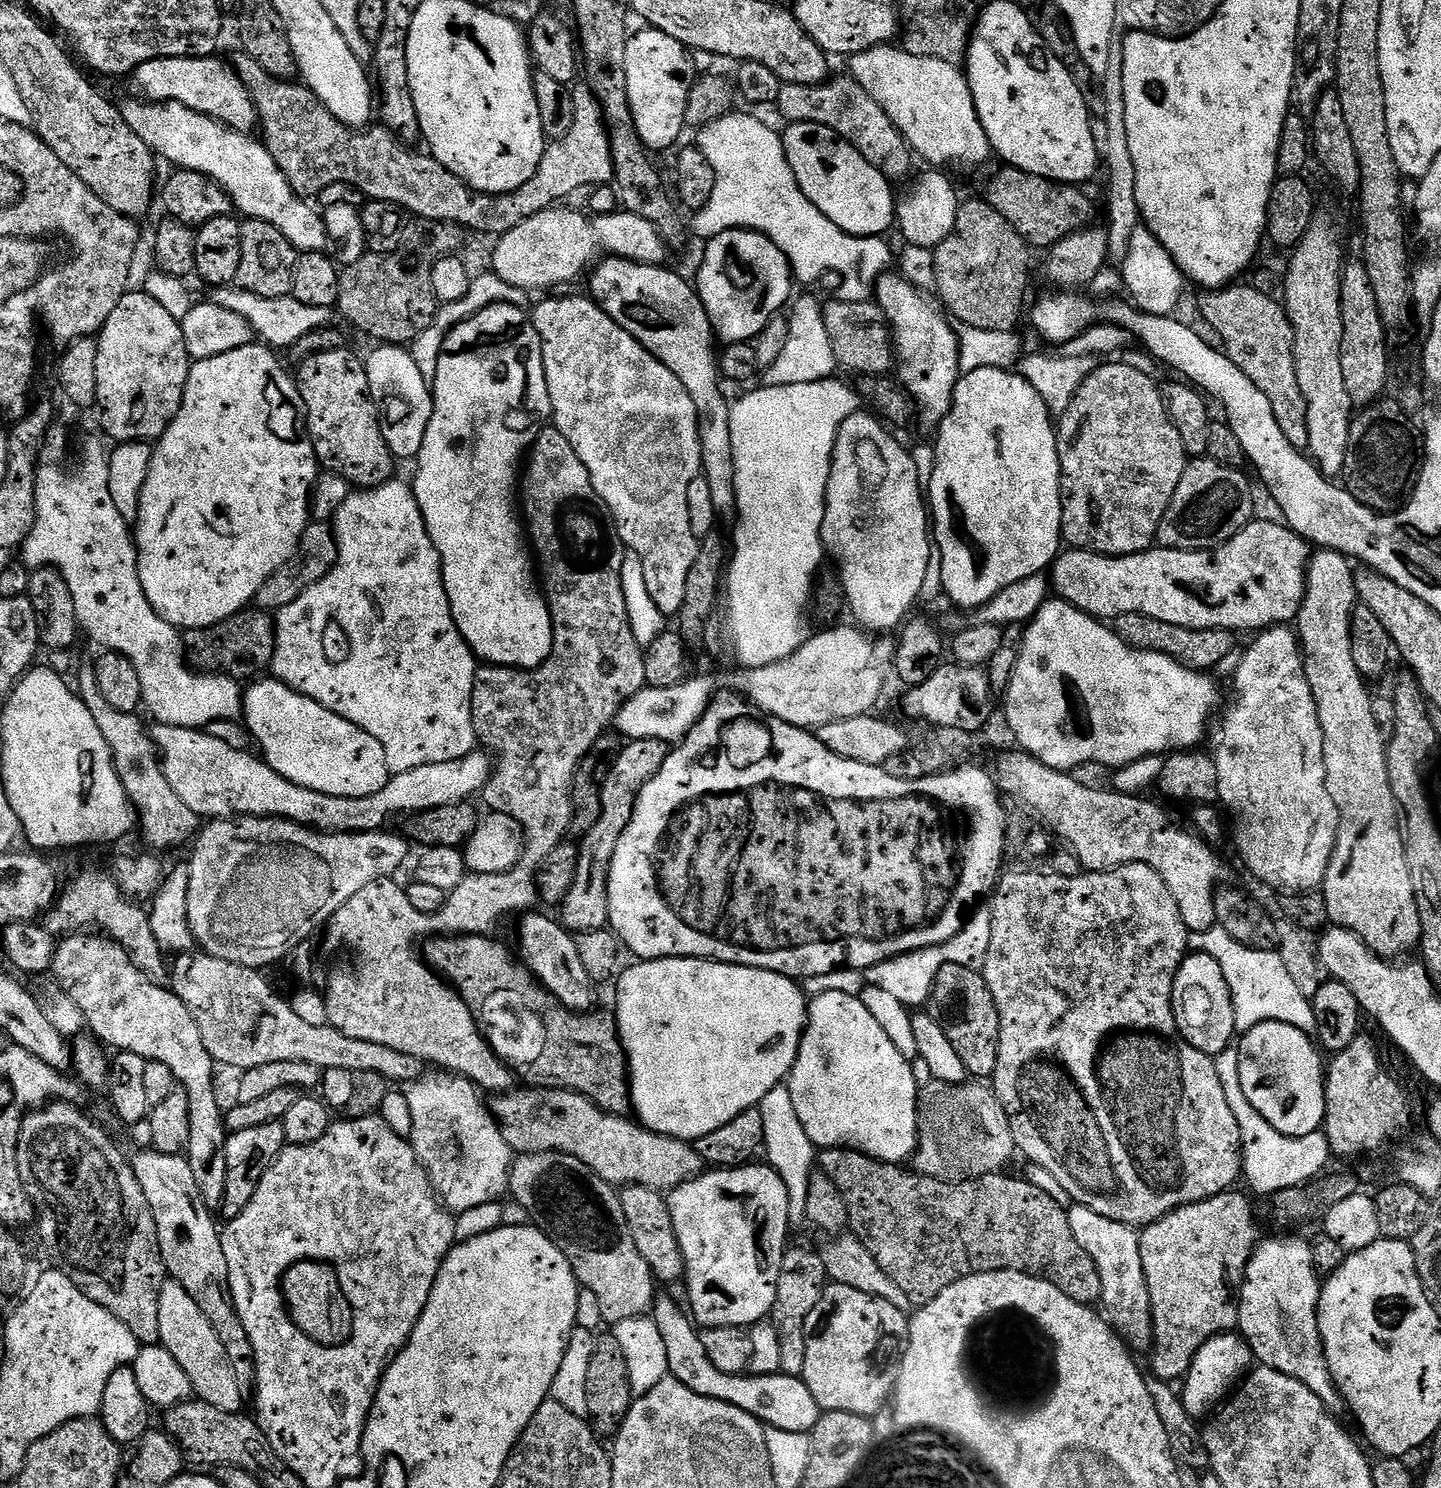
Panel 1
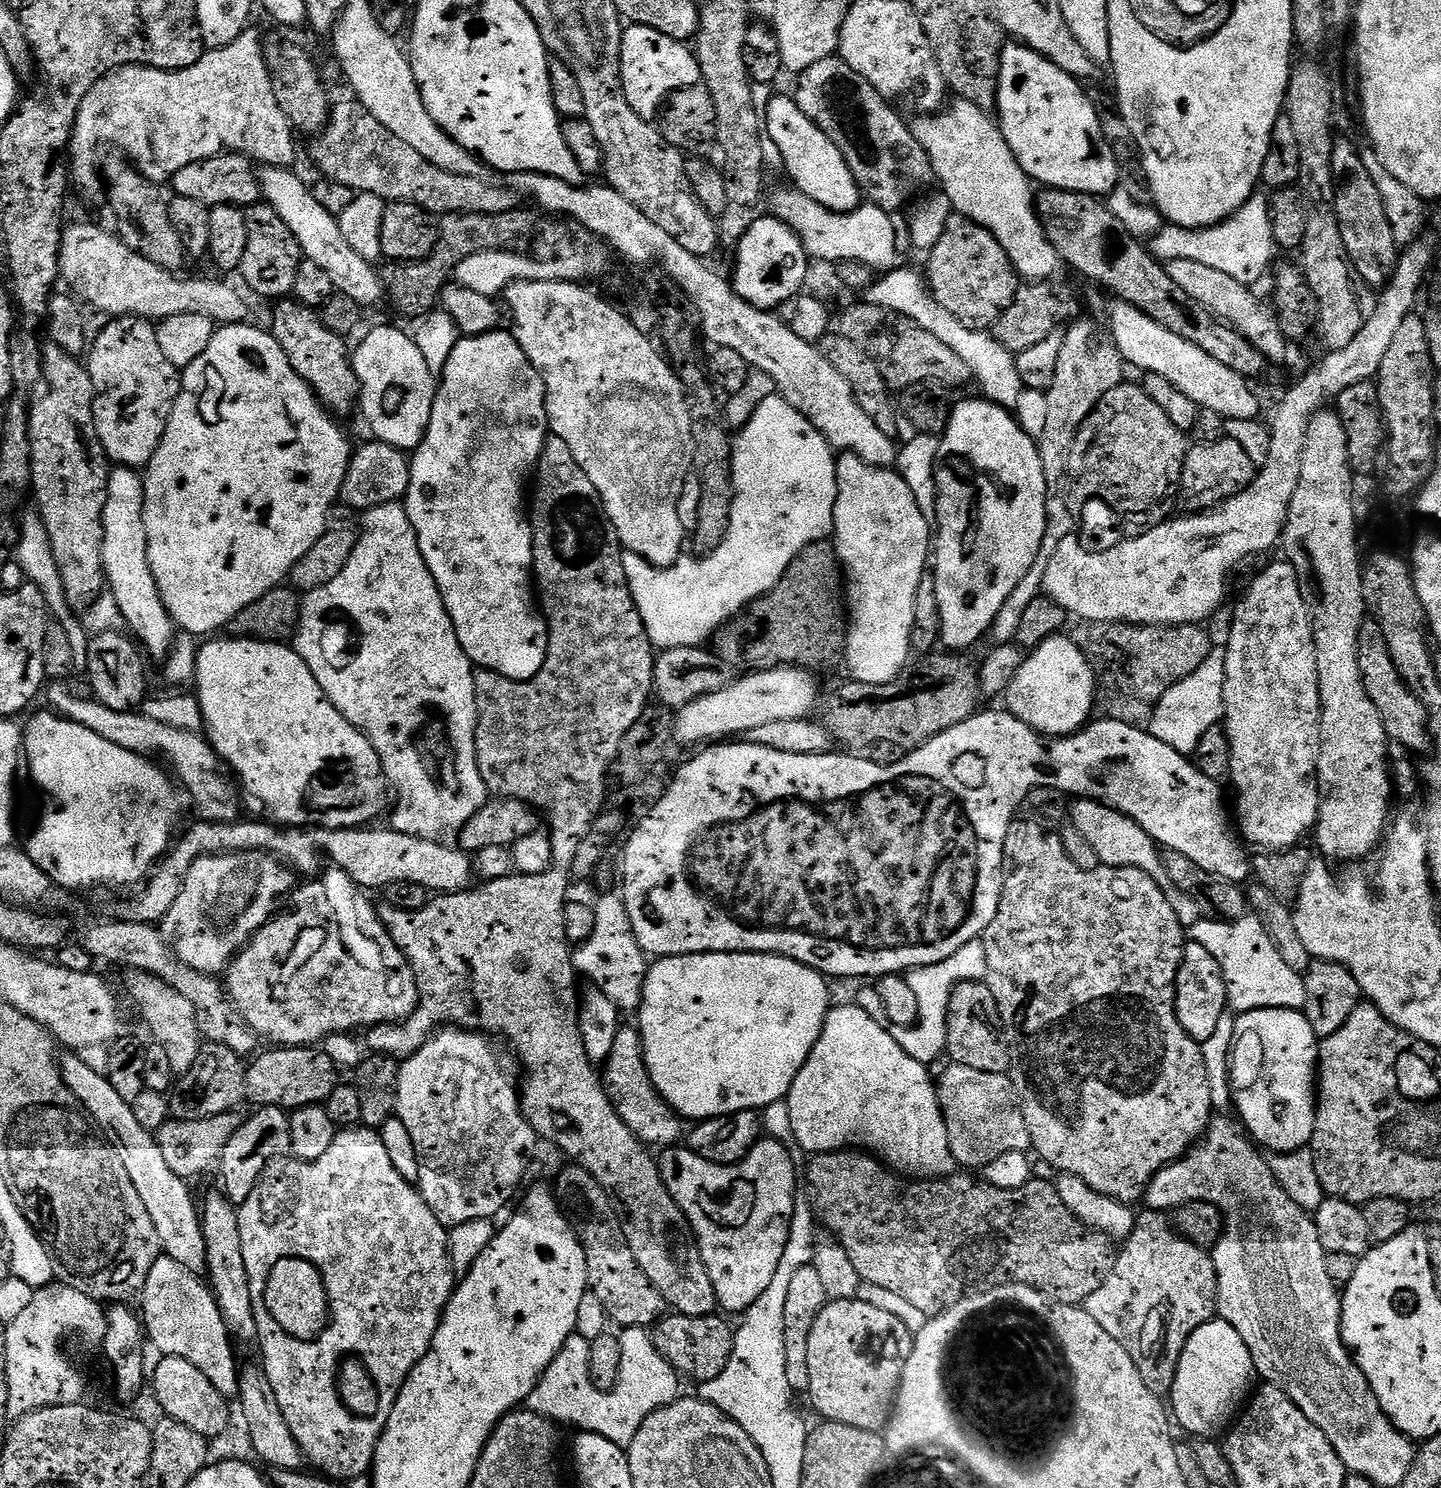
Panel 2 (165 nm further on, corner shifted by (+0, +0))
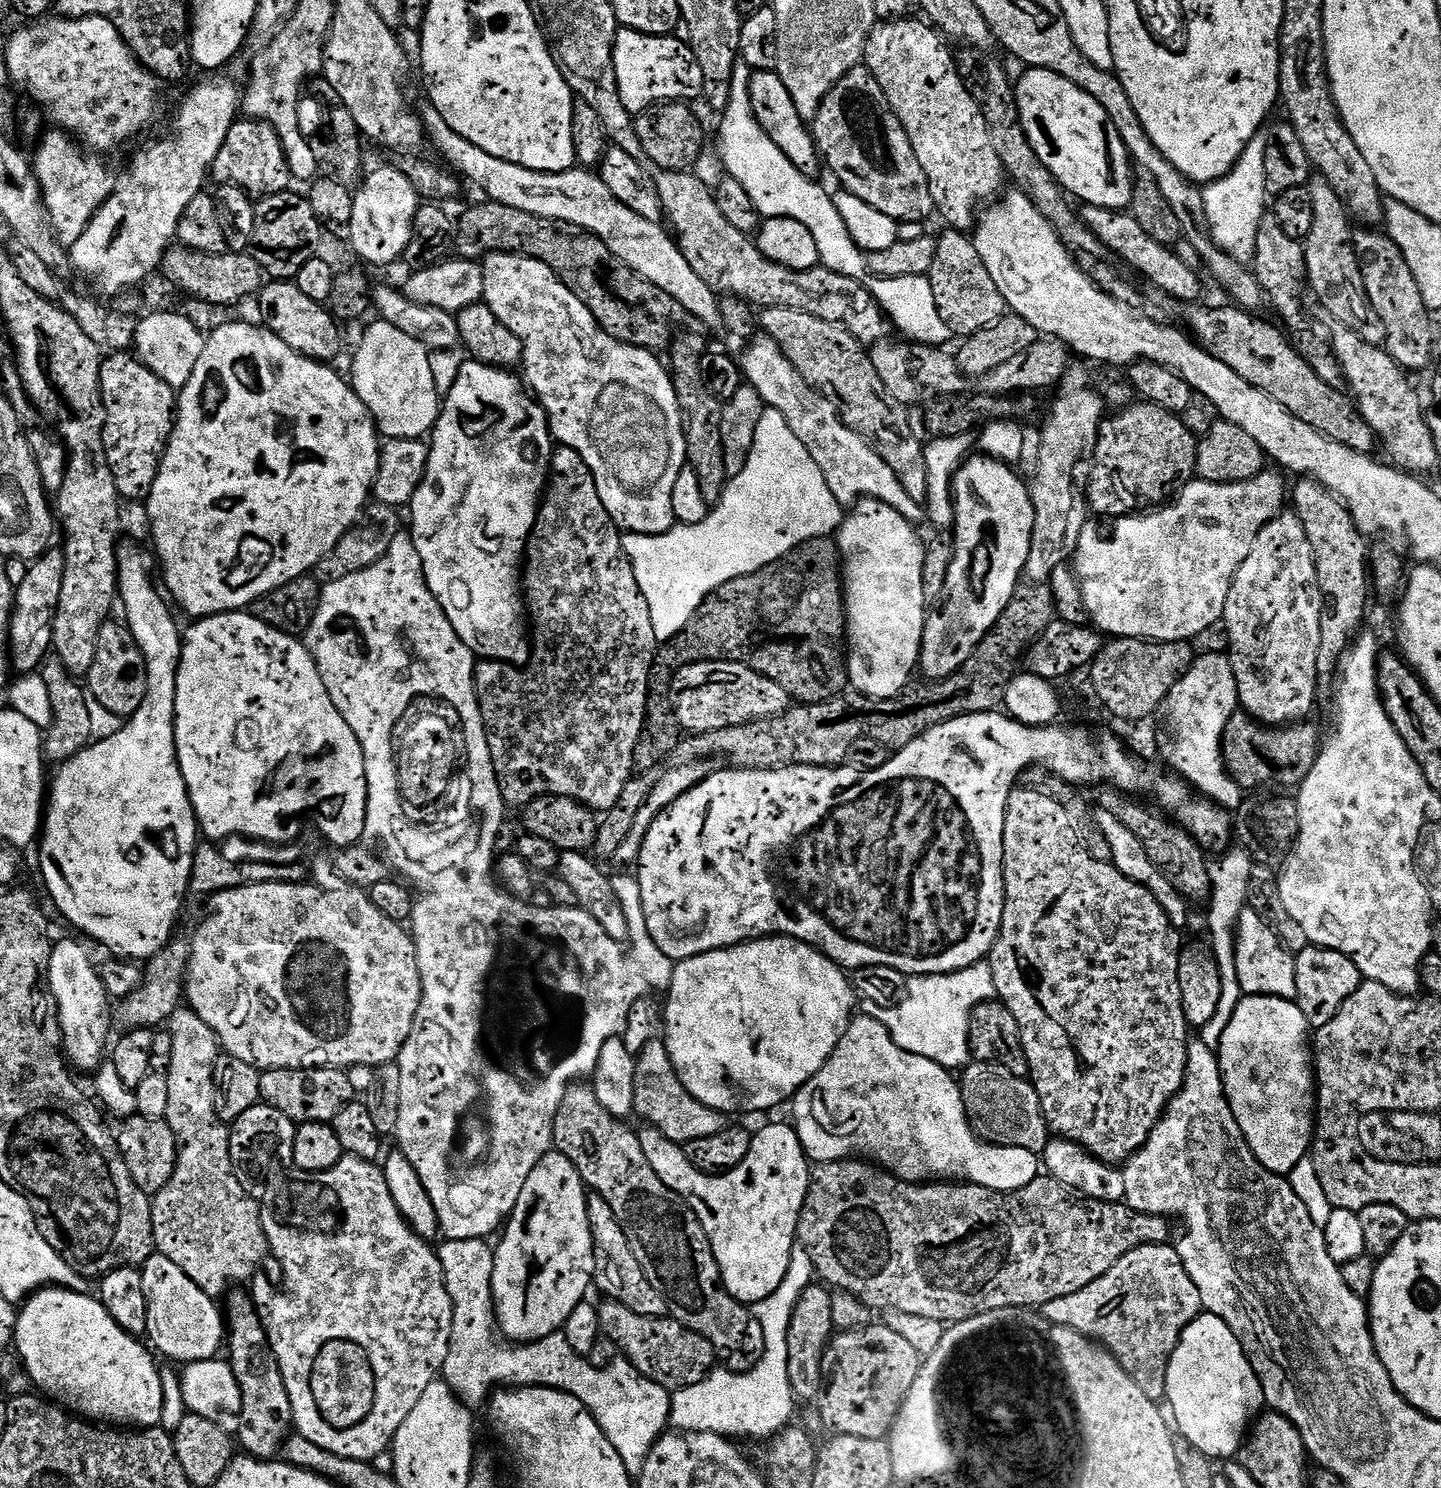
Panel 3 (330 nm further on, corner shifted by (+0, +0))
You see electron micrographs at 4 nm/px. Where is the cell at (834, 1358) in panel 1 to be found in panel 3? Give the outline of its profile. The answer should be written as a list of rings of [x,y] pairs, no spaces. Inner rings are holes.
[[[874,1322],[853,1332],[833,1335],[822,1358],[824,1387],[818,1401],[820,1420],[829,1428],[829,1433],[837,1436],[883,1440],[891,1433],[894,1422],[902,1414],[903,1408],[900,1407],[909,1403],[908,1395],[919,1376],[922,1376],[922,1358],[918,1350],[913,1350],[900,1335],[894,1334],[894,1330],[890,1330],[882,1322]]]

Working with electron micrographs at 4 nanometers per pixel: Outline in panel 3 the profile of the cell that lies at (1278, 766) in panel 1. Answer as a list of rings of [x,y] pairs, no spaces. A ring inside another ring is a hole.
[[[1281,511],[1261,530],[1250,554],[1246,554],[1246,562],[1238,566],[1238,574],[1234,574],[1234,582],[1230,582],[1230,594],[1226,594],[1223,618],[1229,632],[1227,655],[1237,683],[1235,695],[1239,699],[1239,707],[1260,723],[1291,726],[1311,717],[1308,715],[1316,700],[1324,605],[1320,587],[1316,585],[1314,550],[1310,550],[1306,530],[1295,511]]]

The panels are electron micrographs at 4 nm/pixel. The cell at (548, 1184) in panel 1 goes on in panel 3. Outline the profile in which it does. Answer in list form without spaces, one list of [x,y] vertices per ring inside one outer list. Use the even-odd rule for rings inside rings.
[[[593,1191],[588,1192],[588,1217],[596,1255],[595,1287],[600,1287],[607,1299],[616,1300],[622,1306],[634,1310],[634,1314],[667,1317],[668,1304],[662,1294],[658,1294],[658,1290],[650,1286],[646,1274],[642,1274],[642,1266],[638,1266],[638,1258],[634,1258],[634,1250],[630,1250],[630,1242],[626,1242],[626,1234],[622,1234],[622,1226],[618,1218],[614,1218],[614,1210],[610,1210],[606,1198]]]

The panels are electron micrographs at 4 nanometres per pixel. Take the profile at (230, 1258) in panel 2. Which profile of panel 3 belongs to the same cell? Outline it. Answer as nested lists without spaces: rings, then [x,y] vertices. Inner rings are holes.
[[[232,1290],[227,1293],[227,1300],[226,1359],[232,1365],[234,1378],[238,1380],[238,1390],[242,1390],[242,1414],[235,1435],[239,1447],[241,1444],[247,1455],[257,1460],[271,1461],[275,1457],[272,1455],[283,1449],[285,1440],[294,1428],[290,1394],[286,1390],[286,1382],[282,1382],[282,1370],[251,1295],[244,1290]]]

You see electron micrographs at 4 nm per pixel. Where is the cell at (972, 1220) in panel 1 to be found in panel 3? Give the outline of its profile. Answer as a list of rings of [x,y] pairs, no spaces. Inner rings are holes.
[[[860,1158],[851,1160],[835,1160],[829,1164],[816,1164],[811,1169],[808,1181],[808,1193],[800,1211],[800,1221],[796,1227],[798,1244],[806,1248],[810,1254],[813,1273],[829,1289],[849,1292],[858,1298],[866,1307],[877,1313],[901,1312],[902,1314],[919,1314],[922,1318],[934,1318],[934,1322],[942,1322],[945,1326],[957,1324],[966,1318],[974,1318],[978,1314],[986,1314],[990,1310],[1006,1310],[1007,1308],[1043,1309],[1046,1302],[1054,1302],[1054,1298],[1066,1298],[1070,1294],[1078,1294],[1090,1282],[1098,1282],[1106,1270],[1110,1270],[1132,1248],[1140,1248],[1143,1244],[1166,1244],[1173,1239],[1169,1217],[1155,1216],[1134,1210],[1126,1202],[1107,1204],[1101,1200],[1090,1200],[1065,1188],[1062,1182],[1053,1176],[1041,1174],[1024,1188],[1013,1192],[990,1190],[986,1186],[965,1184],[963,1182],[925,1182],[907,1184],[904,1180],[885,1172]]]

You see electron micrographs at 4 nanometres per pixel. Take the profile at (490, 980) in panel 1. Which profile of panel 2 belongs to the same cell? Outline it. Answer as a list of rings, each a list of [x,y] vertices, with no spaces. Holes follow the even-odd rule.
[[[621,1027],[618,1038],[614,1042],[614,1050],[603,1065],[602,1079],[604,1093],[610,1098],[618,1118],[626,1122],[628,1129],[634,1133],[641,1144],[663,1150],[679,1145],[685,1139],[685,1121],[679,1112],[675,1112],[662,1099],[660,1091],[656,1089],[650,1078],[650,1070],[646,1066],[644,1057],[644,1040],[640,1037],[639,1027]]]

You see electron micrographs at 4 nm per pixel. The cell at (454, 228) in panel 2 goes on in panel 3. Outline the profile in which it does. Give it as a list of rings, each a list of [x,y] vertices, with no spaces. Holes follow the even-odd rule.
[[[476,204],[456,224],[454,252],[461,260],[483,261],[492,252],[534,258],[550,270],[594,314],[606,334],[618,342],[659,353],[673,343],[672,331],[686,320],[683,306],[666,290],[627,268],[593,232],[570,222],[526,214],[514,206]]]

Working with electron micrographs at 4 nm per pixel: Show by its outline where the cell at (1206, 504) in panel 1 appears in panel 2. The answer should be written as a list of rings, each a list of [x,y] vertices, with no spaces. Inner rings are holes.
[[[1225,438],[1209,444],[1193,443],[1184,463],[1184,473],[1180,483],[1179,503],[1188,514],[1201,514],[1219,508],[1242,490],[1246,490],[1256,479],[1258,469],[1250,462],[1249,455],[1238,442]]]

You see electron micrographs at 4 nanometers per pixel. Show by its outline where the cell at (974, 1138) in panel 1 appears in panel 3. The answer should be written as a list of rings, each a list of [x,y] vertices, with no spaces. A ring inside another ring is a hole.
[[[979,1062],[969,1063],[963,1069],[962,1075],[958,1080],[962,1102],[966,1106],[970,1126],[981,1140],[986,1141],[987,1144],[996,1144],[999,1148],[1025,1148],[1031,1152],[1043,1154],[1048,1145],[1050,1133],[1046,1118],[1042,1114],[1042,1102],[1038,1098],[1031,1079],[1016,1076],[1010,1070],[1006,1070],[1006,1066]]]

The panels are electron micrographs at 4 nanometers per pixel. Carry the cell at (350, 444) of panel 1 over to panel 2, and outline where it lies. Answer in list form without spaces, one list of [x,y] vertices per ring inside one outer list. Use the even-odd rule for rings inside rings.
[[[281,299],[273,308],[276,309],[272,312],[270,331],[278,346],[282,346],[290,366],[294,366],[294,370],[306,381],[327,411],[337,417],[350,415],[352,404],[354,408],[360,398],[360,379],[356,377],[350,348],[348,352],[349,341],[331,332],[319,311],[305,308],[295,299]]]

